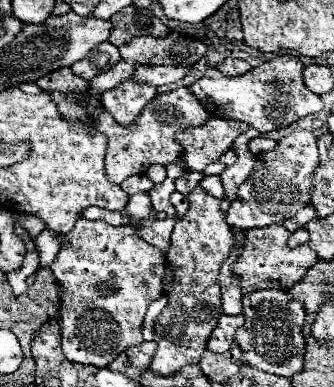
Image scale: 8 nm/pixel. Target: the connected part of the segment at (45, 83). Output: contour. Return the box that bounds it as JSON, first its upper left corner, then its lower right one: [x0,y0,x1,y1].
[36,67,88,93]

